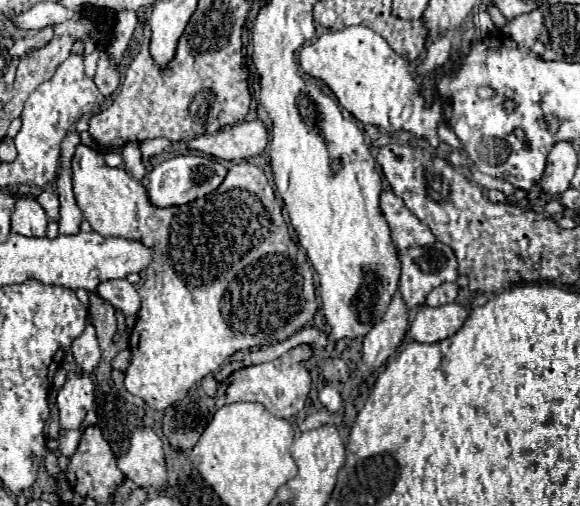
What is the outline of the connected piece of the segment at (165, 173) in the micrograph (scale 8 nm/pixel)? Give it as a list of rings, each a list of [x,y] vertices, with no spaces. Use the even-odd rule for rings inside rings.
[[[178,155],[168,161],[162,161],[156,165],[148,175],[148,199],[154,207],[174,207],[174,205],[186,205],[194,199],[200,199],[208,193],[212,193],[226,177],[226,167],[218,163],[212,157],[200,157],[200,155]]]

